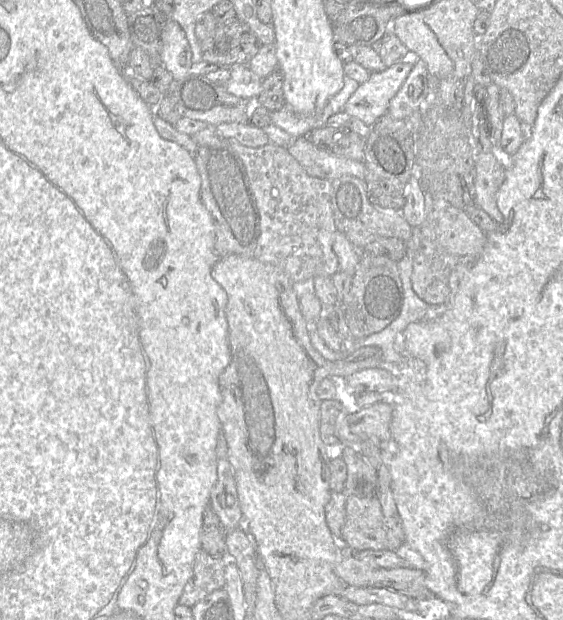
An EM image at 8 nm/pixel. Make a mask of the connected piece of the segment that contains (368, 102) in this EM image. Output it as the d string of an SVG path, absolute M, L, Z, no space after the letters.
M397 63L384 71L371 73L369 79L360 84L345 104L344 112L358 118L371 127L379 118L387 113L390 100L397 94L414 65Z

